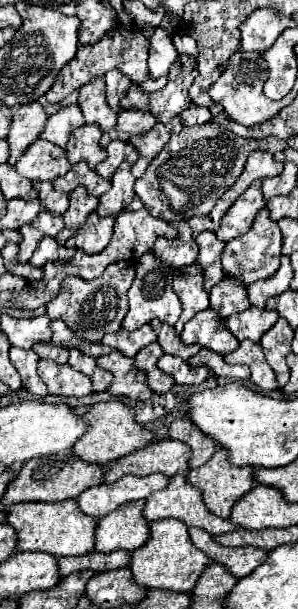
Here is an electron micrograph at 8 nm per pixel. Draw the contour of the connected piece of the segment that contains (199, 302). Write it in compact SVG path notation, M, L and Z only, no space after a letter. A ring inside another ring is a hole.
M190 264L186 268L180 268L178 274L174 276L174 292L178 294L182 302L182 316L176 322L176 332L180 334L184 324L198 312L210 308L210 298L208 292L204 290L204 278L202 278L202 268L198 264Z

